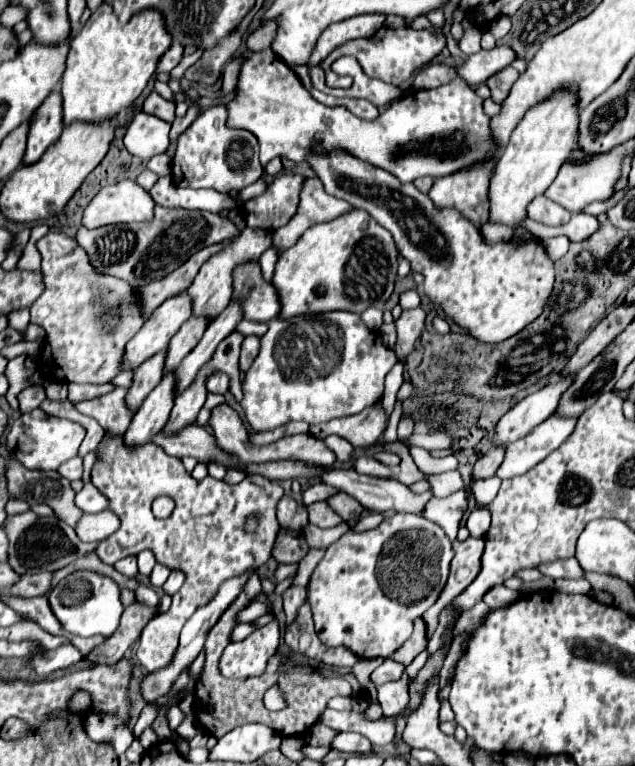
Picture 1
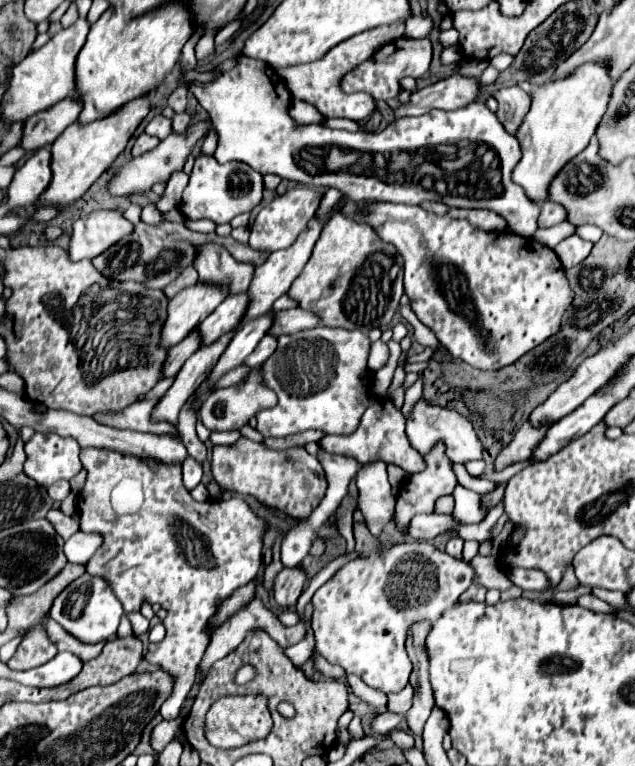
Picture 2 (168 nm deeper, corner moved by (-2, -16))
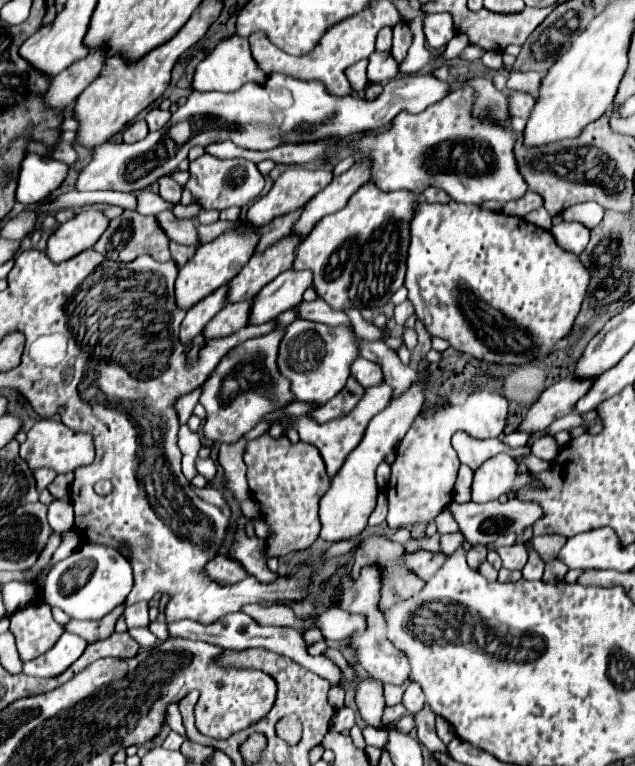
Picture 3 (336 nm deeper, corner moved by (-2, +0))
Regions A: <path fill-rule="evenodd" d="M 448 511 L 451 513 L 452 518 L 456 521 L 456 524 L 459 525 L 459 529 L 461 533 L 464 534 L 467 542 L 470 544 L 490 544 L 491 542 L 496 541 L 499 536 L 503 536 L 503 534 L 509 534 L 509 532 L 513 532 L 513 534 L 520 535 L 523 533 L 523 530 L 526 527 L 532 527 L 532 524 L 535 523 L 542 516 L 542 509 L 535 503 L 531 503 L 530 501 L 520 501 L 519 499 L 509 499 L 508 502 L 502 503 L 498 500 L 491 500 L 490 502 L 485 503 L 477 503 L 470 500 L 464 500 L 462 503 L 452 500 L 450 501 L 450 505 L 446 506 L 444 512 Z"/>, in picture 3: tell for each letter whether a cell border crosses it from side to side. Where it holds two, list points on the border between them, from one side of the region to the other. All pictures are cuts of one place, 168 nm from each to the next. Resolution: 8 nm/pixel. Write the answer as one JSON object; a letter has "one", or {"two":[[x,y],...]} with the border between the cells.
{"A":"one"}

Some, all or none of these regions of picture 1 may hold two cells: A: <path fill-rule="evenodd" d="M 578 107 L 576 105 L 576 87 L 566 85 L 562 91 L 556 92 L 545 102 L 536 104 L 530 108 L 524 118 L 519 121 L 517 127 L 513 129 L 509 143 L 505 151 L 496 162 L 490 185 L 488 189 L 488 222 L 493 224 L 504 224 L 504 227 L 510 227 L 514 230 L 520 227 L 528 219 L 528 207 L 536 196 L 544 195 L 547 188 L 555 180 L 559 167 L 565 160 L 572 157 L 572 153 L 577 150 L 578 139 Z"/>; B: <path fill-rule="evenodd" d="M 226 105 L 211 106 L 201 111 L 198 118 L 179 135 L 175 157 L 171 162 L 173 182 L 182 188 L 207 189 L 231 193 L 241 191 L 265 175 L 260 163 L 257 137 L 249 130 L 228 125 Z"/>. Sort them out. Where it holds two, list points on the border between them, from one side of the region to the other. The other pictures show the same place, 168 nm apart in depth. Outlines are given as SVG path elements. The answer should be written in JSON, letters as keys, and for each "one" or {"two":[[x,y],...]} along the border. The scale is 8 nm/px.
{"A":"one","B":"one"}

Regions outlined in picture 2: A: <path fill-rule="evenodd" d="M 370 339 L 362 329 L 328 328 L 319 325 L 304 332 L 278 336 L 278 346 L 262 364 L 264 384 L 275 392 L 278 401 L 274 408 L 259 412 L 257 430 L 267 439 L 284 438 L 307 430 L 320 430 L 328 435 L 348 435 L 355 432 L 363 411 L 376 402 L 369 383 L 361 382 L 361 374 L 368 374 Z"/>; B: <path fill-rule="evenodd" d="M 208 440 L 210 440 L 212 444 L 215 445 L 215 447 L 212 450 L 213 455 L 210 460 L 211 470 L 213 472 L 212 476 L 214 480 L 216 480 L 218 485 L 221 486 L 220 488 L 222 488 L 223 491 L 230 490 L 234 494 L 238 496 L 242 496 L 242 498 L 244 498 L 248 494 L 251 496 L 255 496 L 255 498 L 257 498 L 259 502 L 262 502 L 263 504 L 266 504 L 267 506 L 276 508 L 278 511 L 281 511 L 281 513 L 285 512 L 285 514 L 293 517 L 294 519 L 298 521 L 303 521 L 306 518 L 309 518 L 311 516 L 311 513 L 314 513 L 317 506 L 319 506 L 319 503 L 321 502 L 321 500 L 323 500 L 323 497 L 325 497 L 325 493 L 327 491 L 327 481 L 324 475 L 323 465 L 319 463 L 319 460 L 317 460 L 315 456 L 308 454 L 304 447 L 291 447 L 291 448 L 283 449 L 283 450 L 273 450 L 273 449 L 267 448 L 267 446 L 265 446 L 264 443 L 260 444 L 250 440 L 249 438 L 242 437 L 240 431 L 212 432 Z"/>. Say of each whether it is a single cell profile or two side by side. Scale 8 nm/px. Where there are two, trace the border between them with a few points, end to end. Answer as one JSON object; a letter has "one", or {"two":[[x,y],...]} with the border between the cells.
{"A":"one","B":{"two":[[242,438],[233,446],[215,445]]}}

